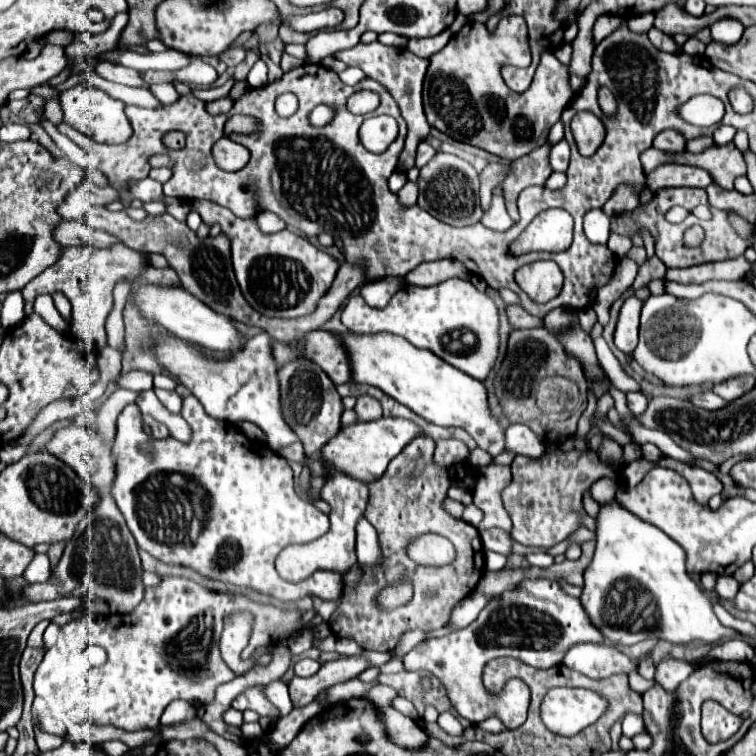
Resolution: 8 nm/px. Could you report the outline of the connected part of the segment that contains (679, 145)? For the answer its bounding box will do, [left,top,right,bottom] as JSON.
[654,130,686,152]

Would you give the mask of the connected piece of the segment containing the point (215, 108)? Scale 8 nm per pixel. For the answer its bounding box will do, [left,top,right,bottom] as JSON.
[206,98,232,114]

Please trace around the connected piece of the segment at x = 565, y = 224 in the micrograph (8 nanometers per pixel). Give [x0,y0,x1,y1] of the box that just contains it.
[512,208,572,252]

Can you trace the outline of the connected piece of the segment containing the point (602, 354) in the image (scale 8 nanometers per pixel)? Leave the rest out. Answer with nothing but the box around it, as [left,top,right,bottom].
[593,337,638,392]

